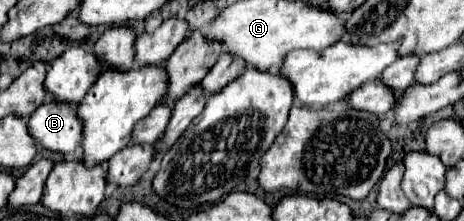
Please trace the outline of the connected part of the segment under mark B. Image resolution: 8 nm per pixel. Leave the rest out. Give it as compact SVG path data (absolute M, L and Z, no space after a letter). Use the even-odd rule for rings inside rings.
M43 102L29 118L29 130L41 148L71 154L81 146L83 124L69 102Z

